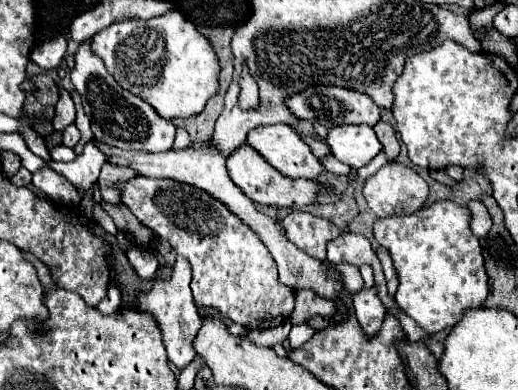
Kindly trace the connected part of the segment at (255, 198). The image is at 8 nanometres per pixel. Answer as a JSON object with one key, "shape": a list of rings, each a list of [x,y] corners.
{"shape":[[[242,144],[240,148],[236,148],[228,160],[226,160],[226,168],[228,168],[228,176],[230,180],[256,204],[262,206],[276,206],[276,208],[302,208],[308,204],[316,204],[318,196],[324,192],[324,188],[318,182],[306,180],[306,178],[298,178],[298,180],[290,180],[286,176],[282,176],[276,168],[272,168],[270,164],[266,164],[266,160],[258,154],[252,152],[248,148],[248,144]]]}

